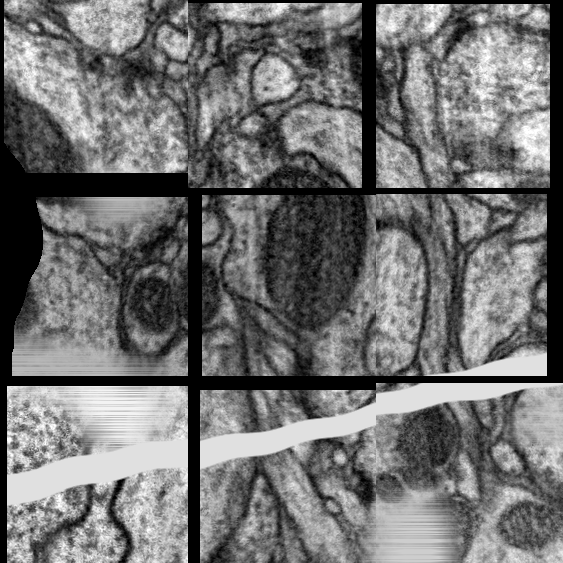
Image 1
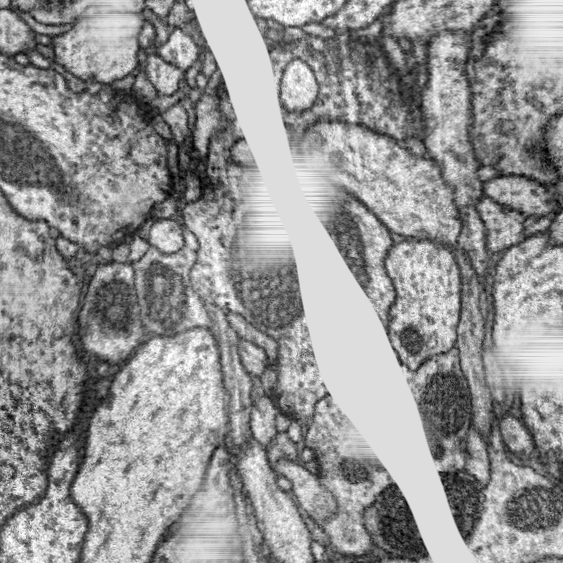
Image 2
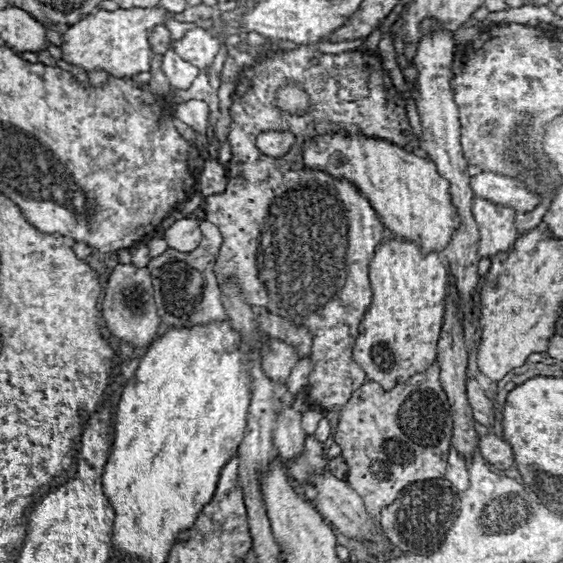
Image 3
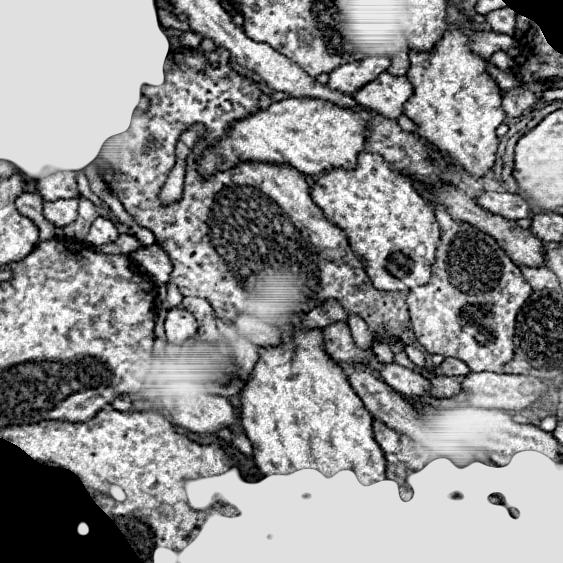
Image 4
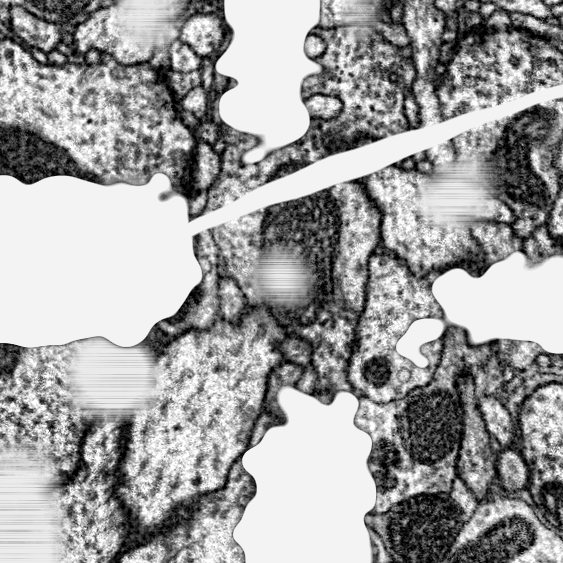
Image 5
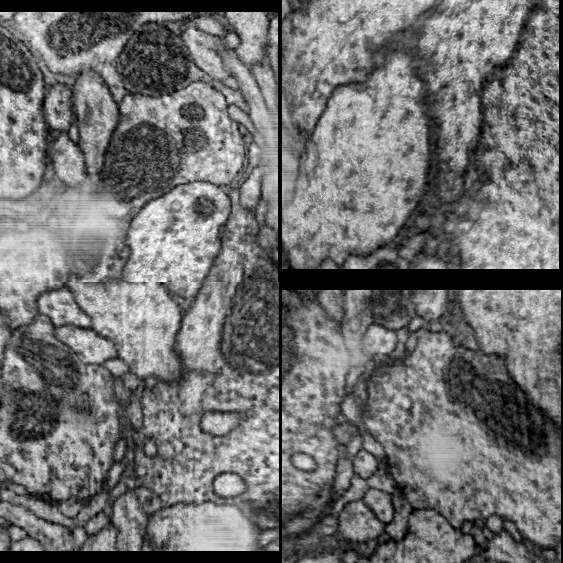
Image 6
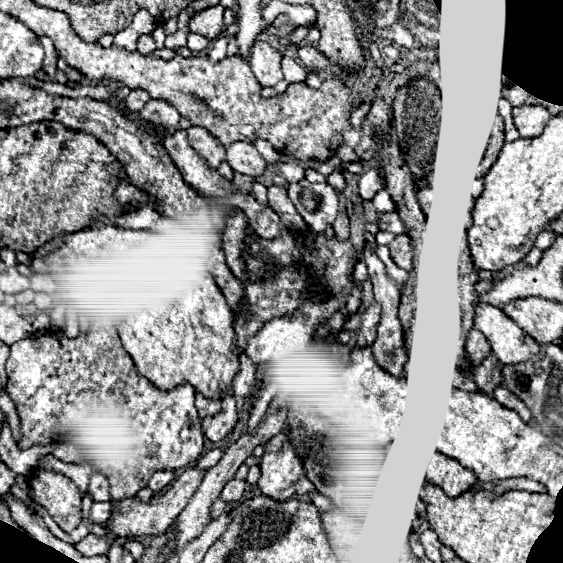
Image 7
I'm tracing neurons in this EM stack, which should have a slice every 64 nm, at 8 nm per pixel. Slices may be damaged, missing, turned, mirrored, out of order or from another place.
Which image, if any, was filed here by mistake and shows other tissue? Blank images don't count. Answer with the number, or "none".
7

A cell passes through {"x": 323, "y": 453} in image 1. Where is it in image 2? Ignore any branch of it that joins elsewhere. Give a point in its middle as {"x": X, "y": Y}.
{"x": 283, "y": 449}

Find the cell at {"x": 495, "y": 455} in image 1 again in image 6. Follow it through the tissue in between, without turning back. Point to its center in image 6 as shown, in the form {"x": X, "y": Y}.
{"x": 57, "y": 110}

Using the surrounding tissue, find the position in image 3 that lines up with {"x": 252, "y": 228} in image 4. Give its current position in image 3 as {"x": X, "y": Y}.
{"x": 311, "y": 227}

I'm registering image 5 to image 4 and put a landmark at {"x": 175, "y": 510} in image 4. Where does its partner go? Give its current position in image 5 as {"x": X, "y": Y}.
{"x": 45, "y": 365}

